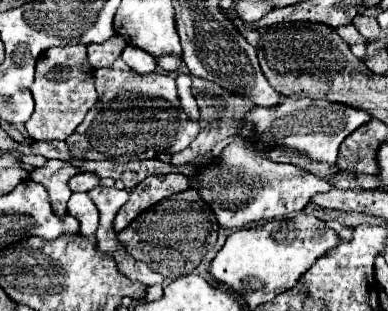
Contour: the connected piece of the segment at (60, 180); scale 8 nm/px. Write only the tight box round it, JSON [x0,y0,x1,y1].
[30,160,78,216]

